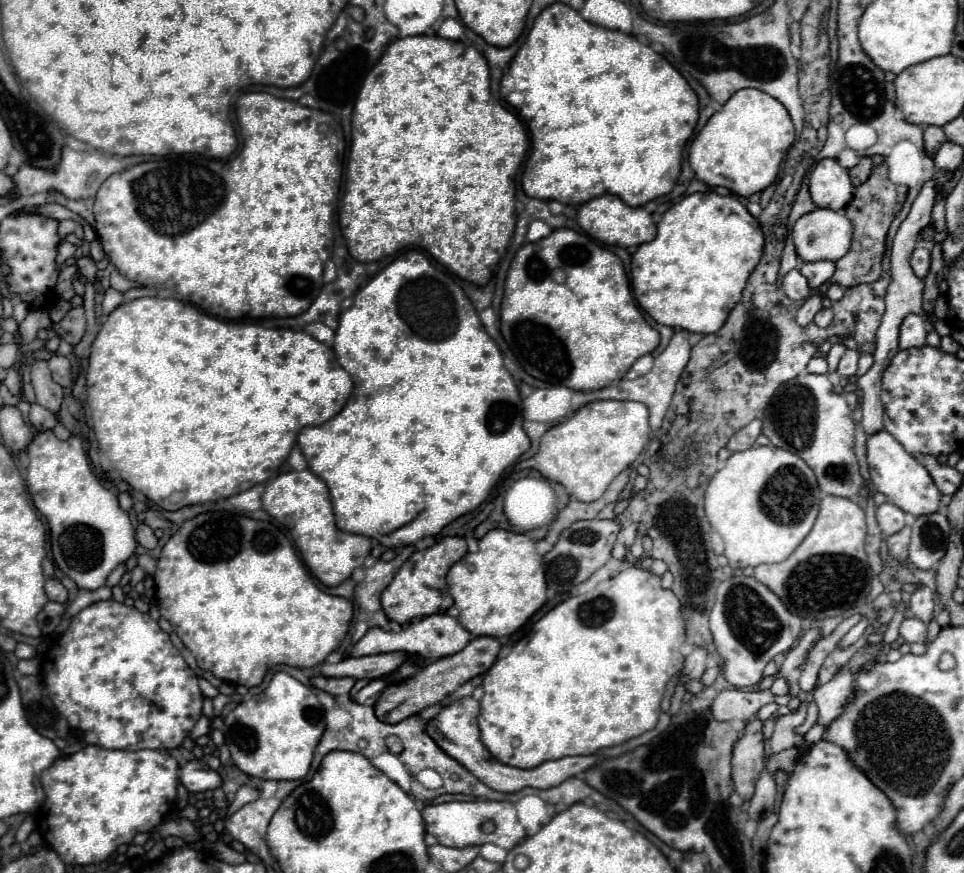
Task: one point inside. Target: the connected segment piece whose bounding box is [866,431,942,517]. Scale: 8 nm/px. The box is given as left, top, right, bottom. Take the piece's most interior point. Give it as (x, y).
(897, 474)

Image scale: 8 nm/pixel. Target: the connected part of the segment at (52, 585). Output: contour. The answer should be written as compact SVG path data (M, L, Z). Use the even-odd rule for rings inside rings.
M48 579L46 581L46 595L48 595L50 601L58 601L58 603L68 601L68 591L58 579Z

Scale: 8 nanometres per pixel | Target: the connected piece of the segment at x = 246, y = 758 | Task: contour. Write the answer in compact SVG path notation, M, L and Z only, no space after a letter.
M284 671L276 673L260 695L242 701L224 719L224 737L234 765L250 777L274 781L304 779L324 731L324 707L320 705L316 693Z

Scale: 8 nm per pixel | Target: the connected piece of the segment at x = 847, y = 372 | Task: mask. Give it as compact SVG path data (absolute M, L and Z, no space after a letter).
M846 349L846 353L840 359L840 365L838 365L836 373L840 377L852 377L852 375L856 375L856 371L858 371L858 357L860 357L860 353L856 349Z

